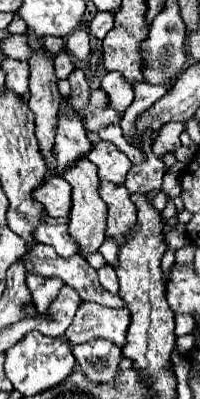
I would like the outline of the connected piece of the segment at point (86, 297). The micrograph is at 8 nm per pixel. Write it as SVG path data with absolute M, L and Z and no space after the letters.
M35 245L31 253L23 257L23 263L29 273L37 273L41 277L57 277L69 287L73 287L83 301L95 301L107 307L123 307L119 295L109 293L101 287L97 271L87 265L83 255L61 257L53 247Z

